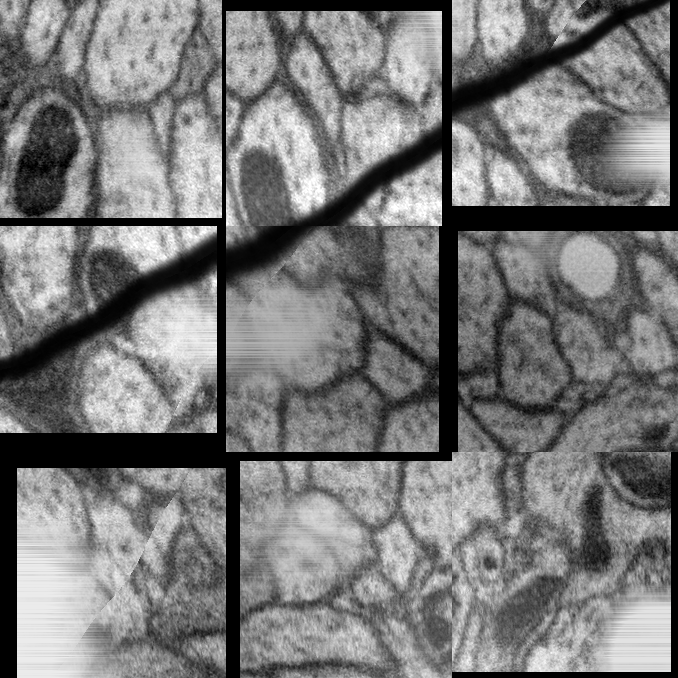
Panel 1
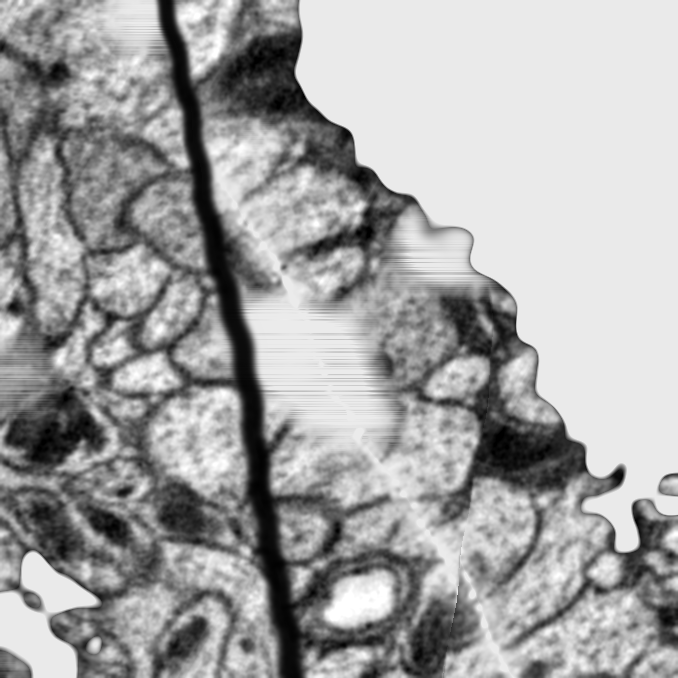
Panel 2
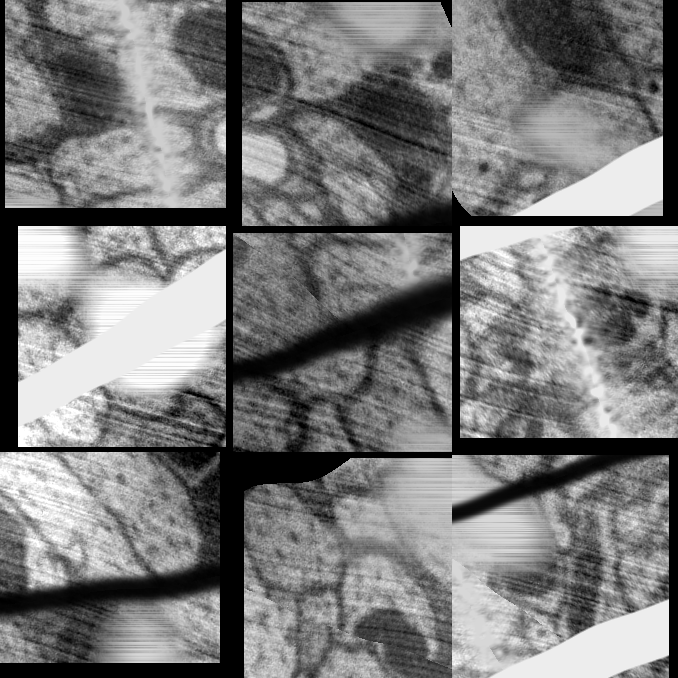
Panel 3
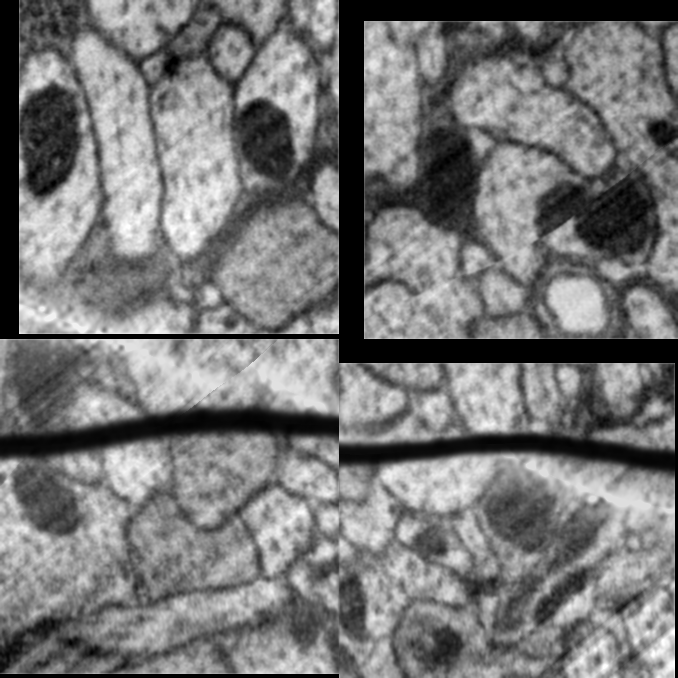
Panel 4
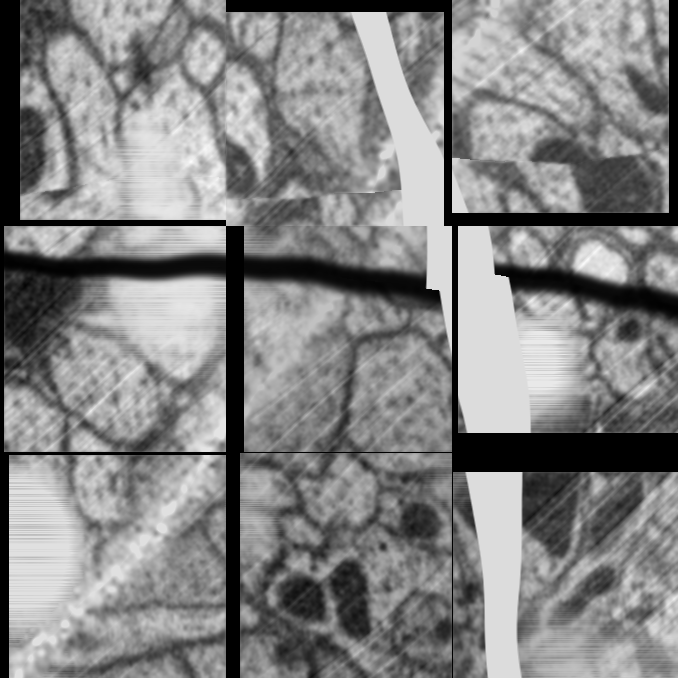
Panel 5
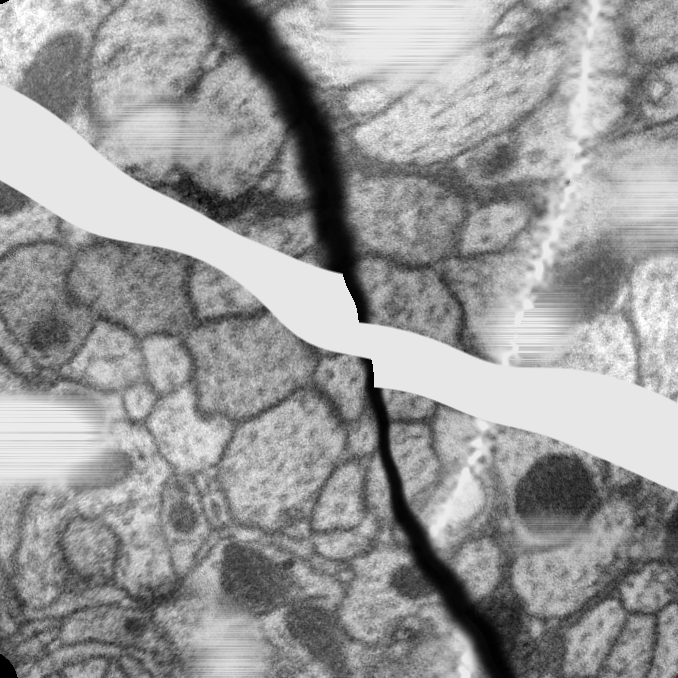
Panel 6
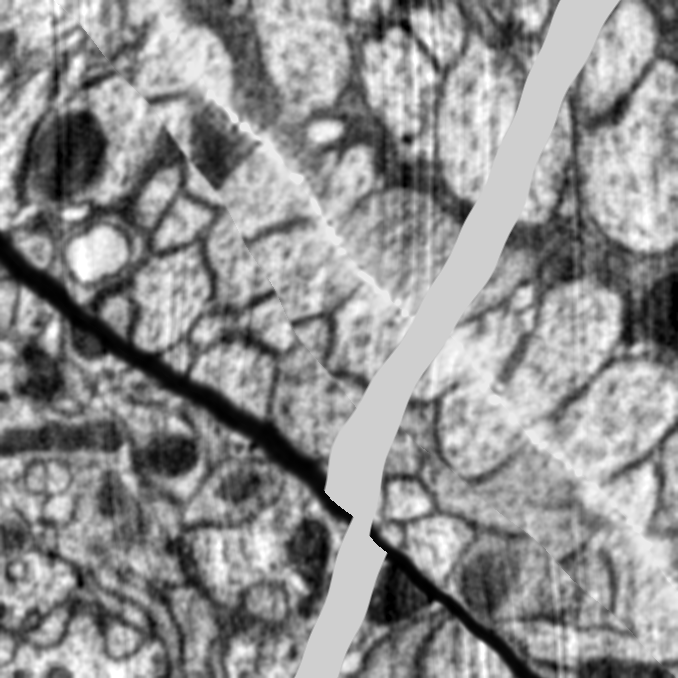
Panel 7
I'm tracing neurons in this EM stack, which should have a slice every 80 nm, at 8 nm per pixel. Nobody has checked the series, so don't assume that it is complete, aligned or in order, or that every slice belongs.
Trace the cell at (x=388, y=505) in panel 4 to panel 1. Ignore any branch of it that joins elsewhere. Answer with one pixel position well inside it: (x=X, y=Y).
(x=398, y=549)

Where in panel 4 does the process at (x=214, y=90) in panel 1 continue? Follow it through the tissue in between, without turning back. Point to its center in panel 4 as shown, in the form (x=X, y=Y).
(x=231, y=48)

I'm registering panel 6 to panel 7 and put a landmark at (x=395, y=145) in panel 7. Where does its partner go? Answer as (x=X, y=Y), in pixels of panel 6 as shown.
(x=507, y=169)

